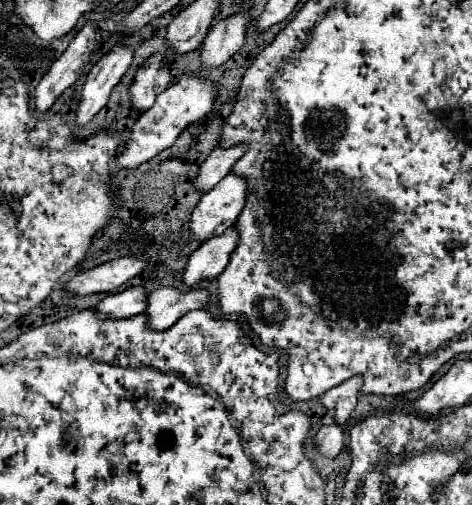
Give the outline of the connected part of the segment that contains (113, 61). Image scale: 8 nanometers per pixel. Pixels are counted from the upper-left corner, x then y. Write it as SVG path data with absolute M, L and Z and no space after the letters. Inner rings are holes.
M124 45L116 47L108 55L104 55L88 73L86 83L80 93L78 109L76 109L76 125L84 127L92 117L106 107L110 91L118 85L120 77L128 71L132 63L132 51Z

